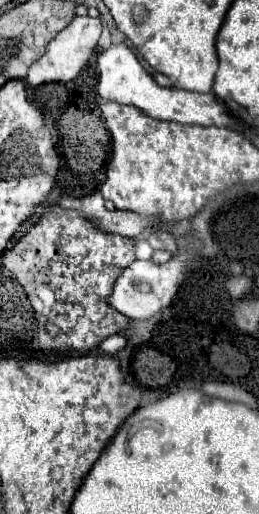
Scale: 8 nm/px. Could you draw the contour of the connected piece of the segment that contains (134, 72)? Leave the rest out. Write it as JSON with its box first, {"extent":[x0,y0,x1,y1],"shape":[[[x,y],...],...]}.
{"extent":[95,44,235,128],"shape":[[[113,44],[107,50],[99,54],[97,60],[99,70],[99,82],[95,86],[97,94],[103,100],[113,100],[117,104],[127,104],[139,108],[145,116],[167,120],[167,122],[179,122],[179,124],[199,124],[199,126],[225,126],[229,128],[235,120],[227,114],[223,102],[213,94],[197,94],[187,90],[165,90],[161,88],[147,70],[139,64],[137,56],[125,46],[125,44]]]}

